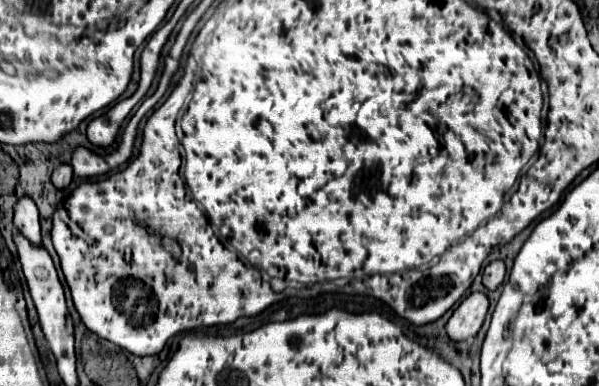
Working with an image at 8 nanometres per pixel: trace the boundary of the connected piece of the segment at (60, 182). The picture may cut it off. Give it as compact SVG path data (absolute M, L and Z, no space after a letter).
M59 165L59 167L53 171L53 185L55 185L57 189L69 187L71 179L73 179L73 169L71 169L71 165Z

